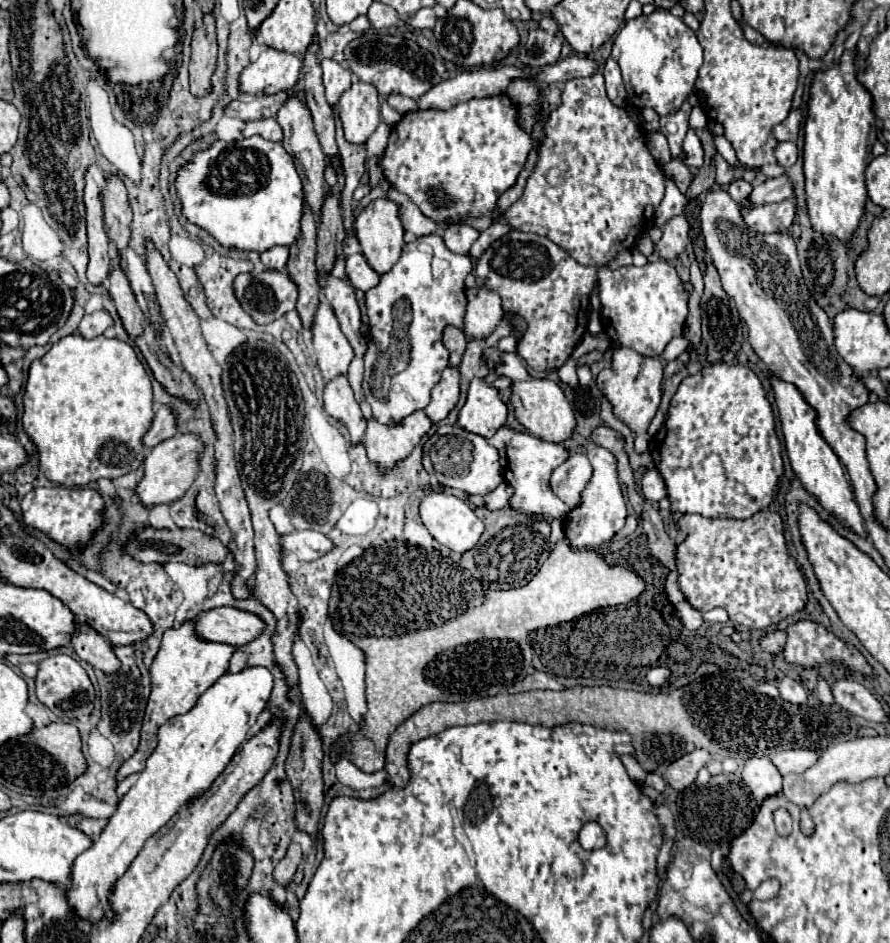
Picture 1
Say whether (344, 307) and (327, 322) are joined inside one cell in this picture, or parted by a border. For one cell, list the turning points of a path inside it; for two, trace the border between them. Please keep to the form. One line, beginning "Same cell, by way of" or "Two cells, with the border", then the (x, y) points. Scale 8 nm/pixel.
Two cells, with the border (324, 300), (333, 308), (341, 331), (355, 350), (355, 358), (351, 361), (348, 376)

